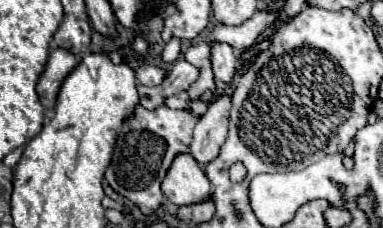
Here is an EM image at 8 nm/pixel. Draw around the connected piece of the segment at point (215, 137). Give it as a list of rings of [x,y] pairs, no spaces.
[[[218,95],[218,99],[208,103],[208,111],[196,123],[190,153],[200,165],[206,165],[218,155],[228,135],[230,107],[232,107],[232,95]]]

